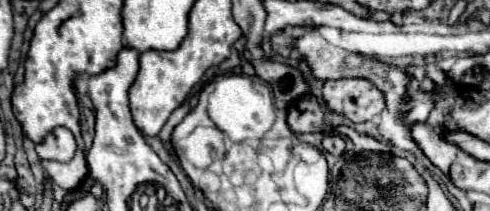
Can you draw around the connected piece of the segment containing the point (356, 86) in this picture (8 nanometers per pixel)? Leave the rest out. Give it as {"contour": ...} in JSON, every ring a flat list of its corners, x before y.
{"contour":[[336,79,326,81,322,95,332,111,350,121,370,121,386,107,384,93,368,79]]}

